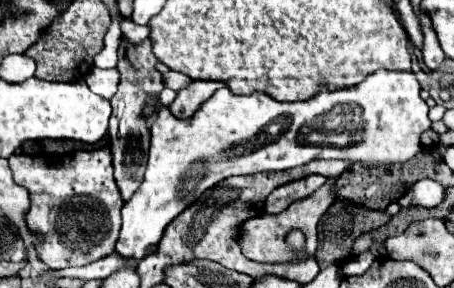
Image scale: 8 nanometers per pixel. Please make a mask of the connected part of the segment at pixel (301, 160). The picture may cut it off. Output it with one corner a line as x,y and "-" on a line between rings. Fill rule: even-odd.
378,70
366,76
364,82
350,88
336,88
336,90
322,88
318,96
298,102
278,102
272,96
266,96
264,92
238,96
230,92
230,88
220,88
190,118
176,118
172,116
168,107
163,106
158,110
154,124
150,128
152,134
150,158
144,180
140,188
134,192
134,196
122,208
122,230
116,242
116,252
120,256
136,260
138,256
146,256
146,250
152,244
160,242
162,232
172,222
172,218
176,218
190,204
194,204
194,200
198,200
198,196
204,190
216,186
228,176
288,170
294,166
308,164
314,158
342,158
350,162
358,160
368,166
406,162
422,148
420,136
430,126
428,104
420,98
416,76
412,72
390,72
390,70
-
328,126
334,128
330,132
346,136
344,144
338,146
336,142
334,144
318,142
316,132
328,134

